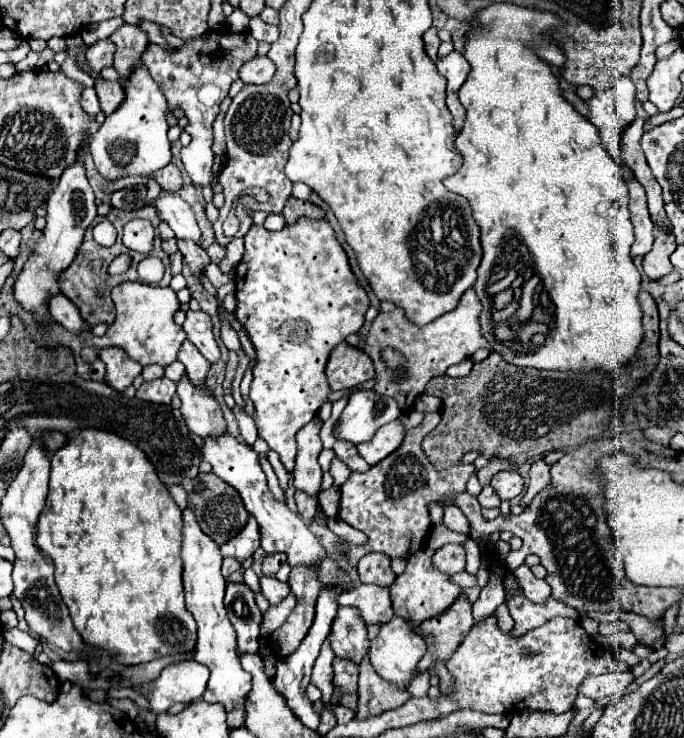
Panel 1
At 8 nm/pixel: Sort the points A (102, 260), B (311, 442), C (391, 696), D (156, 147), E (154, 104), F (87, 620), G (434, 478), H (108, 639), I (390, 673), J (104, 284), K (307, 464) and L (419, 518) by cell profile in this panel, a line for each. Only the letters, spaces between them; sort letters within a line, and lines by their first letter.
A J
B K
C
D E
F H
G L
I

